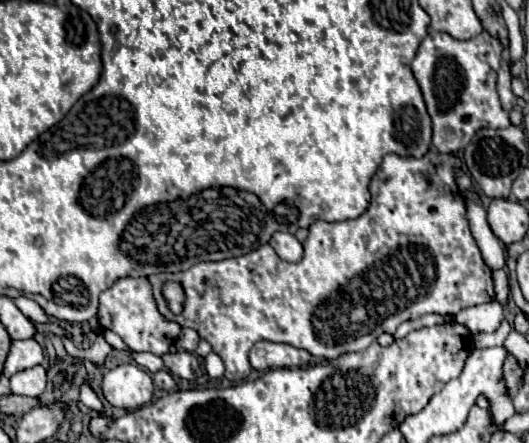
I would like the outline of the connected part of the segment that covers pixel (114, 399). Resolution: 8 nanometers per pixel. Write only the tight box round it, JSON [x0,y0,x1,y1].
[102,364,154,410]

